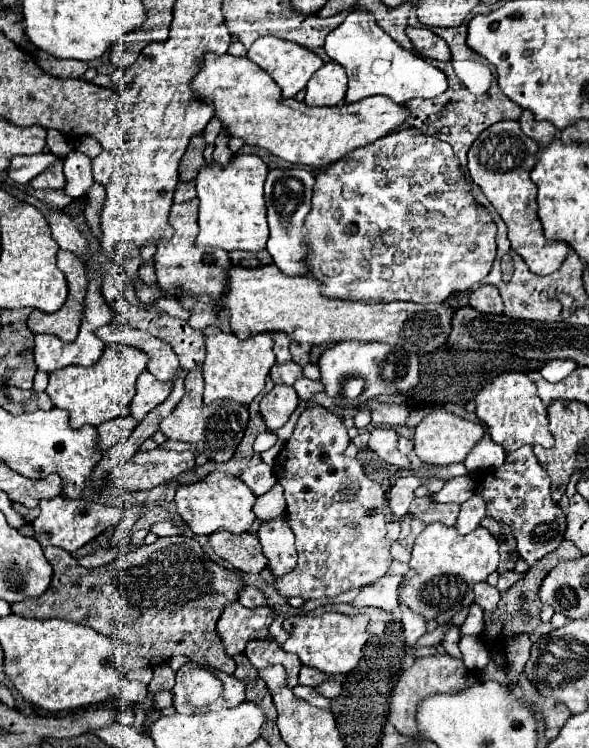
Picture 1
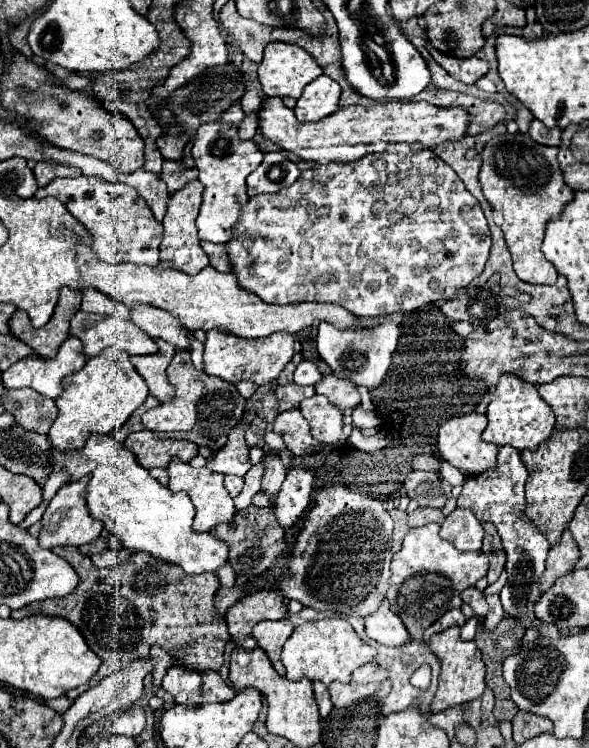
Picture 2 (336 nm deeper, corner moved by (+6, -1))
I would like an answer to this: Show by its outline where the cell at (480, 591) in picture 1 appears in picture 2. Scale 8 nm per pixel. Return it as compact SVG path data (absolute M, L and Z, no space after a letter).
M476 587L464 589L464 591L460 593L460 597L462 597L464 603L468 603L468 605L474 609L474 613L476 613L478 617L484 617L484 613L488 613L488 603L486 603L482 591L478 591Z

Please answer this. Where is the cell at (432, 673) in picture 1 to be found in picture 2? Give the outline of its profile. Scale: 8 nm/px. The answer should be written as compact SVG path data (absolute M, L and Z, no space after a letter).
M454 625L452 629L446 629L444 633L436 633L436 637L432 637L432 641L430 641L430 647L442 665L440 685L438 685L436 697L432 701L432 713L440 713L452 705L466 703L466 701L478 697L486 689L486 681L484 681L486 667L482 663L482 655L474 641L460 639L460 627Z

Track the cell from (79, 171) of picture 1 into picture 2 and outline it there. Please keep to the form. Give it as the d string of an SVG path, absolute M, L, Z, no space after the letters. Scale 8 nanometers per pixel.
M62 177L52 179L46 187L36 191L36 199L56 197L64 203L70 213L90 229L94 237L92 249L106 263L136 263L136 265L158 265L160 263L160 243L162 243L162 223L158 223L148 209L146 201L124 183L108 183L100 177Z

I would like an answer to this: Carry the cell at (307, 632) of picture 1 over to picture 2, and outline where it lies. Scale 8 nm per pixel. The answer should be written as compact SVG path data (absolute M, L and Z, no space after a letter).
M322 619L304 623L294 629L282 649L282 663L290 681L298 681L298 677L308 677L310 681L318 679L324 685L330 685L332 681L348 683L358 667L362 667L364 663L372 663L374 659L376 649L362 641L346 619Z

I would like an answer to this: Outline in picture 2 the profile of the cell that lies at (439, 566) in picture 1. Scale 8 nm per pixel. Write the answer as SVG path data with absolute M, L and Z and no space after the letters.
M436 523L410 529L404 537L402 549L392 559L392 577L386 599L416 641L422 641L424 629L448 609L460 607L460 593L466 587L476 585L476 581L488 571L488 557L484 557L484 553L460 553L452 543L444 541L438 531L440 527Z

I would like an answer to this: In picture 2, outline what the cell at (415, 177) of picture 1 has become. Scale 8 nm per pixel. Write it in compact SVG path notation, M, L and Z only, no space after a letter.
M396 143L390 145L390 151L386 153L366 155L352 163L314 165L312 169L302 171L296 183L290 185L288 189L270 195L250 197L250 201L246 203L246 207L238 217L238 223L232 227L232 239L224 247L230 257L232 271L236 273L238 285L248 293L260 297L264 303L278 303L278 305L302 303L302 301L334 303L334 305L342 305L344 309L348 309L358 317L380 317L380 315L390 315L394 311L414 311L422 305L454 297L458 289L468 287L470 281L482 273L486 259L490 255L490 231L478 201L464 189L460 177L456 177L454 169L448 163L436 157L430 149L424 149L420 143L412 143L412 145Z

